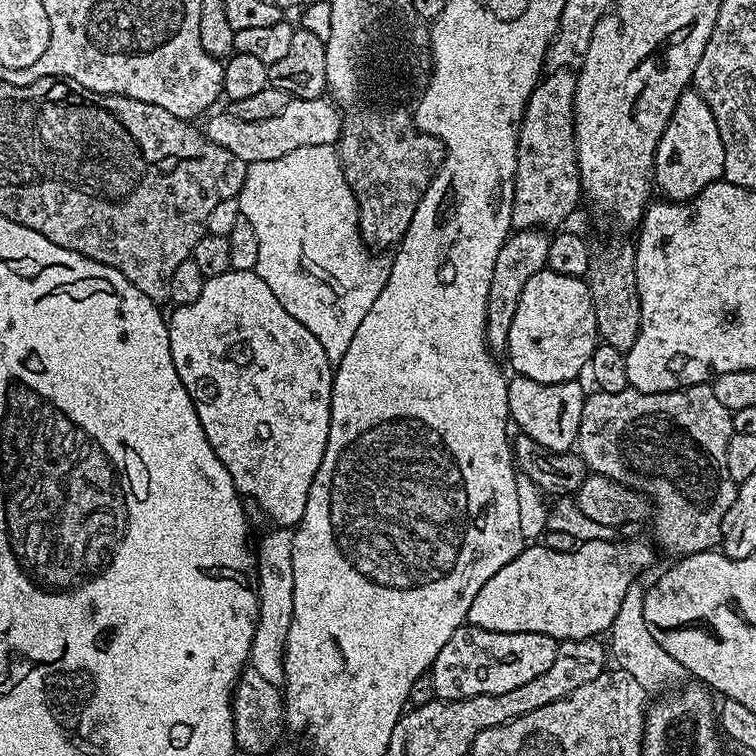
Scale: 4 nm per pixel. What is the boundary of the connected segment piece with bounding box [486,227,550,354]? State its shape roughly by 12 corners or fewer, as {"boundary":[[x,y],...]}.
{"boundary":[[513,231],[490,277],[486,338],[508,347],[526,282],[545,271],[550,236]]}

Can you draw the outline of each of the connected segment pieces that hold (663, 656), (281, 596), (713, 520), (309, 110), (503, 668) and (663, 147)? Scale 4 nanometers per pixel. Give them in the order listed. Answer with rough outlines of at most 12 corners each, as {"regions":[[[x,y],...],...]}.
{"regions":[[[646,588],[626,591],[610,629],[615,667],[645,692],[683,685],[686,673],[658,646]],[[292,528],[256,556],[258,614],[250,667],[284,683],[294,618]],[[711,383],[585,395],[589,473],[651,501],[672,558],[711,552],[737,484]],[[289,99],[263,122],[209,115],[209,140],[245,164],[335,145],[331,99]],[[450,634],[430,669],[438,700],[506,694],[538,678],[558,641]],[[684,91],[656,151],[655,187],[689,200],[724,179],[710,106]]]}

